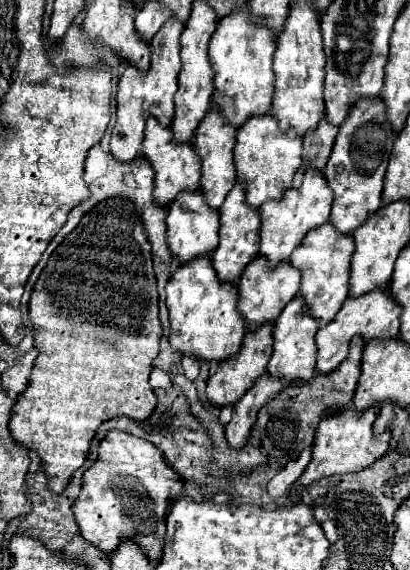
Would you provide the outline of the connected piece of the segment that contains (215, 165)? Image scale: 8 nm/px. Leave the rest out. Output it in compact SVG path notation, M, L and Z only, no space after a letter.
M213 108L205 116L205 120L199 124L195 136L193 136L193 148L201 158L201 192L205 196L205 202L219 210L227 192L235 184L235 162L233 162L233 148L235 148L235 134L237 130L227 126Z

